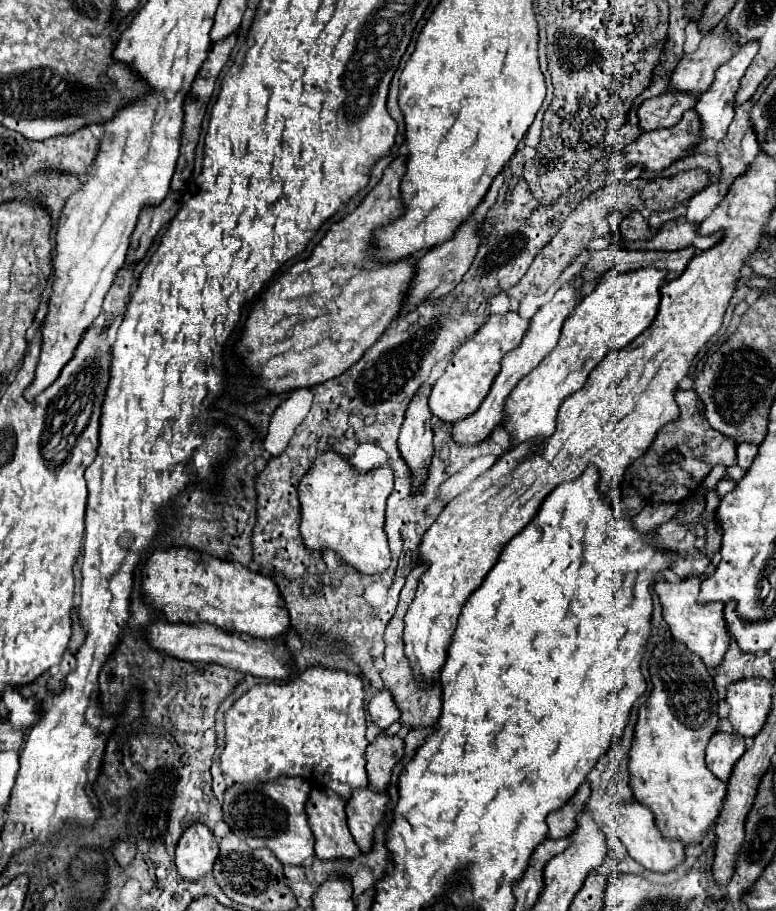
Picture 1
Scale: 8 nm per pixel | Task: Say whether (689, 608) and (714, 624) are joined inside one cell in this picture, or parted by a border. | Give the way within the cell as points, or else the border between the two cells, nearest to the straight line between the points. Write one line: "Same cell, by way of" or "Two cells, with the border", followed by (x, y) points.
Same cell, by way of (700, 616)

